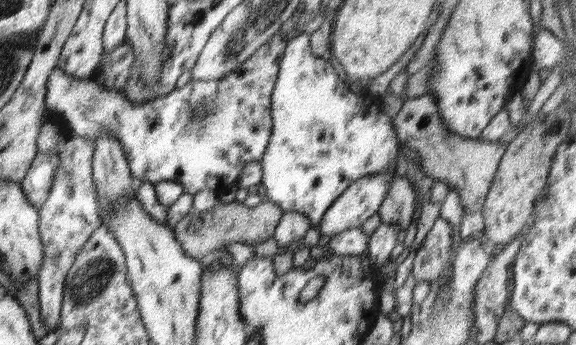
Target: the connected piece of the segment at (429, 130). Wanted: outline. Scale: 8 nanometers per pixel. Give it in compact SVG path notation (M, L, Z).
M430 94L406 101L393 120L398 143L418 153L421 170L426 176L432 177L434 182L445 182L449 190L457 190L464 211L480 211L484 207L507 144L482 141L480 138L462 139L460 135L450 133L441 122L442 115L438 111L436 99Z

